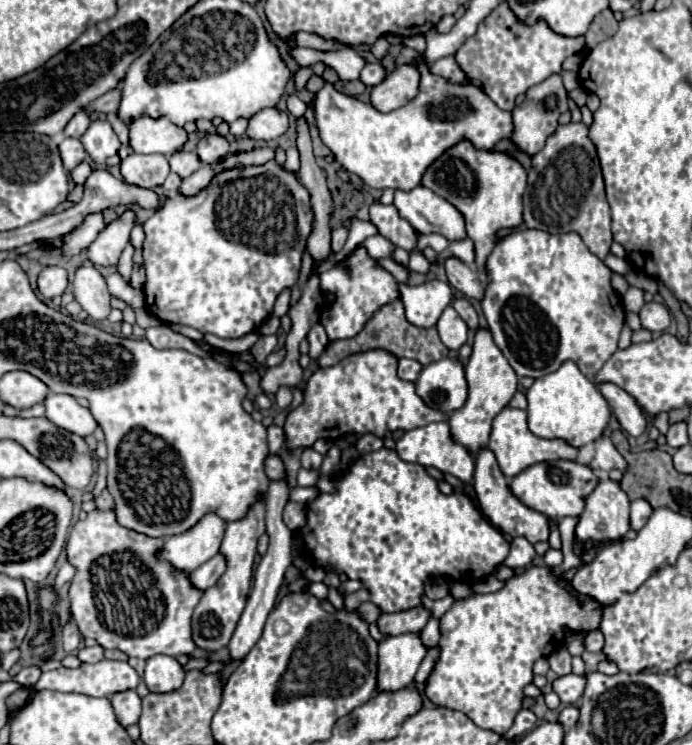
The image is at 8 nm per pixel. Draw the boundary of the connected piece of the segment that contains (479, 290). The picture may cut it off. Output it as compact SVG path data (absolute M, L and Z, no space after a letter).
M447 257L443 267L447 271L447 279L449 279L451 287L461 291L465 297L475 297L475 299L483 297L483 283L481 283L479 275L473 273L461 259Z

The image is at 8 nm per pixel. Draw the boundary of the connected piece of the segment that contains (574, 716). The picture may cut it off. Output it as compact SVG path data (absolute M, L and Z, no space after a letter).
M565 705L563 711L561 711L561 715L559 715L559 723L565 729L571 729L577 721L579 721L579 709L575 705Z

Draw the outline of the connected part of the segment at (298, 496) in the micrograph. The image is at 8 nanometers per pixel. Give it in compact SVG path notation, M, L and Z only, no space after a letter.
M315 485L313 487L299 487L299 489L291 491L291 499L297 501L297 503L301 503L301 505L311 503L317 495L319 495L319 489Z

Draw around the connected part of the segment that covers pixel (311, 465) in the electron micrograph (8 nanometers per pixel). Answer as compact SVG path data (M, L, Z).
M303 449L301 465L303 465L305 469L319 469L321 461L323 461L323 457L321 457L317 451L313 451L313 449Z

